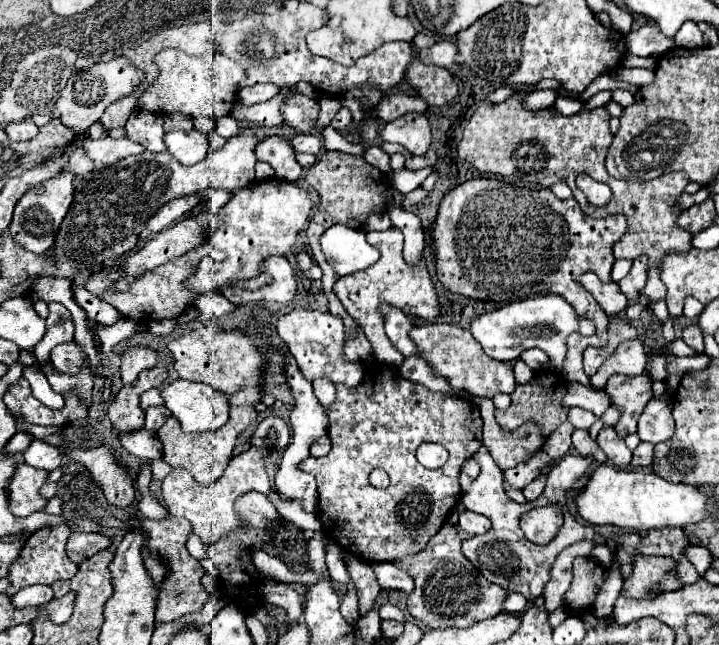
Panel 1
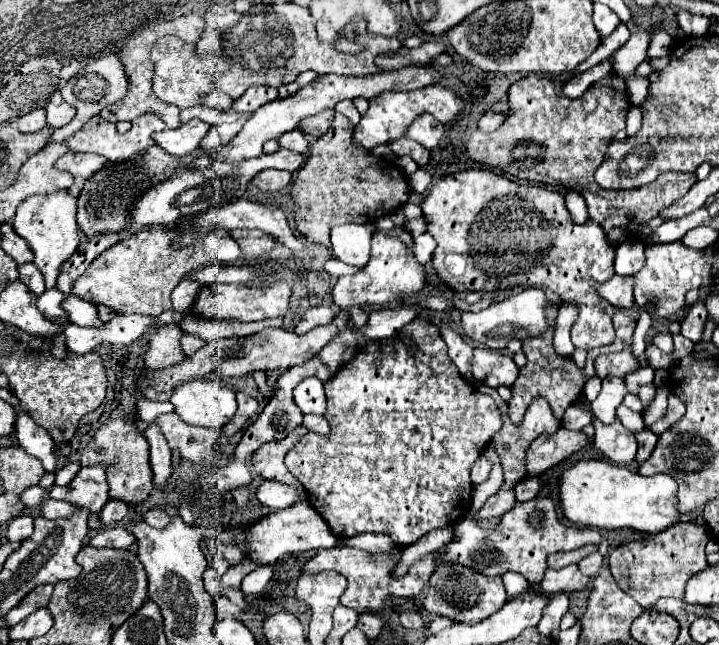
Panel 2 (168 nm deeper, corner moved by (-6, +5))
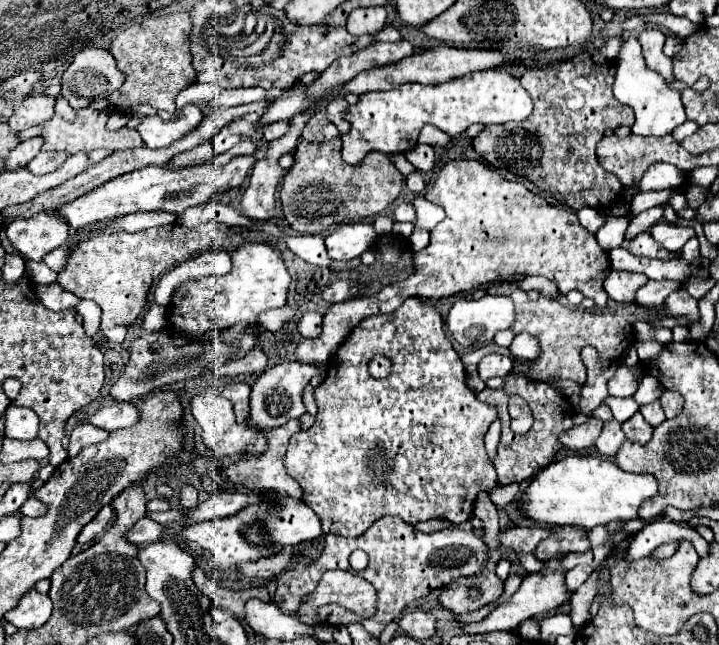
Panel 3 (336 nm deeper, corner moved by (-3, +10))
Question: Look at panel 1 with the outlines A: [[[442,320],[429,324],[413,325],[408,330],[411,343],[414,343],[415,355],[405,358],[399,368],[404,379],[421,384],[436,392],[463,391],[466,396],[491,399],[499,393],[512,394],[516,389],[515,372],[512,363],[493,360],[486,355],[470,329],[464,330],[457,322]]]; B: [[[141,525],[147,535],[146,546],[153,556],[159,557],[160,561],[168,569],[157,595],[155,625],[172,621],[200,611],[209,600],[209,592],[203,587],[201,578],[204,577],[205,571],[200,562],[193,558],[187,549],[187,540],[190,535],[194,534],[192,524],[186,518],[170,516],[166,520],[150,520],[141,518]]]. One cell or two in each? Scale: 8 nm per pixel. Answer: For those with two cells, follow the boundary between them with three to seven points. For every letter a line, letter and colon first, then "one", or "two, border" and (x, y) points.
A: two, border (415, 355), (421, 357), (429, 369), (436, 375), (443, 377), (453, 389)
B: one

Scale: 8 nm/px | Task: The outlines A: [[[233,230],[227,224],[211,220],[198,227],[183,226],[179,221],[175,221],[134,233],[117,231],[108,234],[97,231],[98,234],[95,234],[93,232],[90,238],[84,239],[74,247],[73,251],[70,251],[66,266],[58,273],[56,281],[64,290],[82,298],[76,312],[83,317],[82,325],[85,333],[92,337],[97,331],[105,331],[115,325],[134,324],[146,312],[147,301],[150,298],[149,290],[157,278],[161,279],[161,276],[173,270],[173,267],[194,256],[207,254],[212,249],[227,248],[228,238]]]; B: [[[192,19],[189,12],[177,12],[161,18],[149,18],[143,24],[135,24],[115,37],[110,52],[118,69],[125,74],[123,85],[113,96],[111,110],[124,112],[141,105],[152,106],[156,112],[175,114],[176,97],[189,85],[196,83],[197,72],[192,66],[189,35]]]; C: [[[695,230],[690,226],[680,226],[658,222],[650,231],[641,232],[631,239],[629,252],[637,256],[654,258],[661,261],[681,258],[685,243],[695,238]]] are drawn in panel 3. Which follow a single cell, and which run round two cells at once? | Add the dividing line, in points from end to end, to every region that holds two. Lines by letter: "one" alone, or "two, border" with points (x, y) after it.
A: two, border (82, 299), (92, 299), (100, 308), (99, 327), (101, 329)
B: one
C: two, border (650, 231), (650, 235), (671, 252), (680, 251)

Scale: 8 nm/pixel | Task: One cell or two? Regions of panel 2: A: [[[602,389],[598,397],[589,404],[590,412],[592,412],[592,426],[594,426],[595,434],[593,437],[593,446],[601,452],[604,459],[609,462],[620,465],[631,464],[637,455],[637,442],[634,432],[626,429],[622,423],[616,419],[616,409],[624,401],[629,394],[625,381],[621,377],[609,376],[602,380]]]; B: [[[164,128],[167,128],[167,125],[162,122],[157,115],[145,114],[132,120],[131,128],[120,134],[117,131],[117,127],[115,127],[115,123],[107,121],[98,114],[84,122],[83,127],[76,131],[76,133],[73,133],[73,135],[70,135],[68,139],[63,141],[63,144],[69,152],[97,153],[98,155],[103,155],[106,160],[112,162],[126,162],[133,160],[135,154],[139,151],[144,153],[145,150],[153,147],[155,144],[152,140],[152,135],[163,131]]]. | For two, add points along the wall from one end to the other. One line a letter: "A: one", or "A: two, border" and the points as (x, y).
A: two, border (592, 414), (606, 423), (615, 419)
B: one

